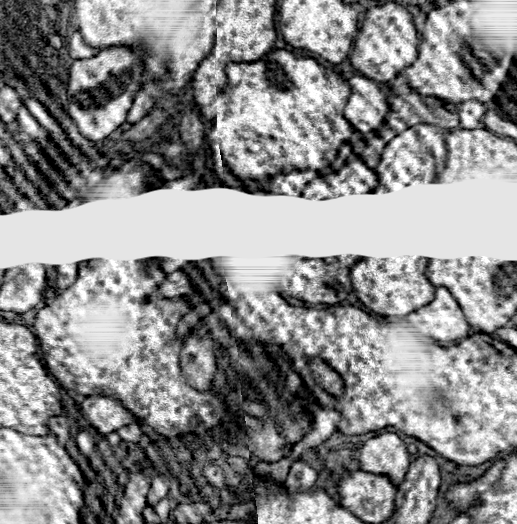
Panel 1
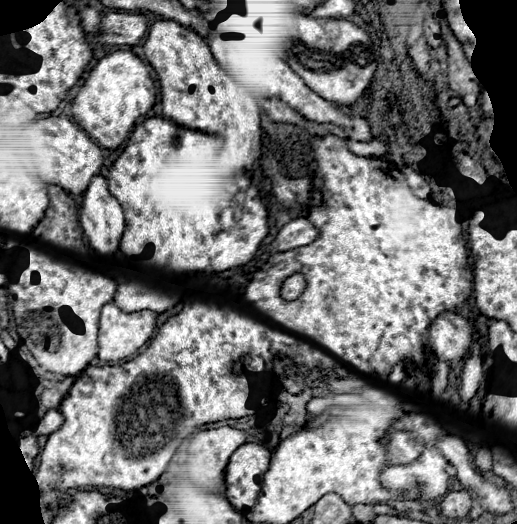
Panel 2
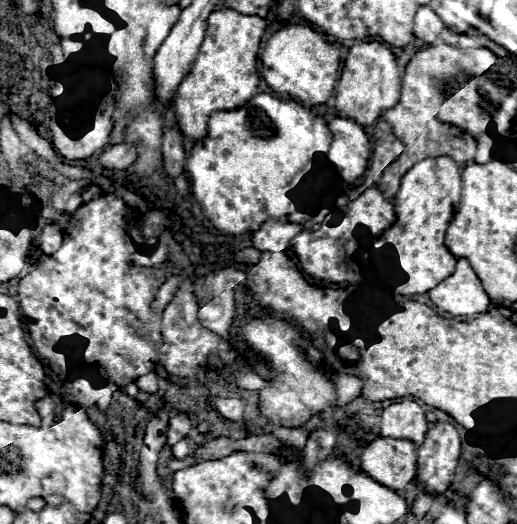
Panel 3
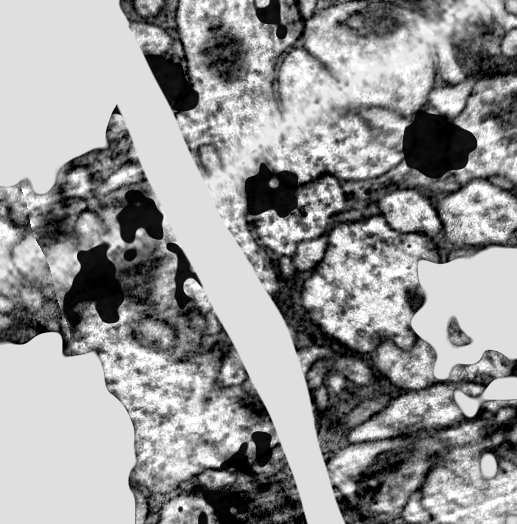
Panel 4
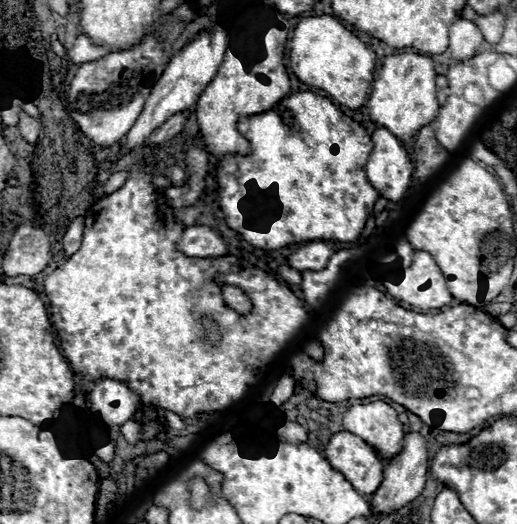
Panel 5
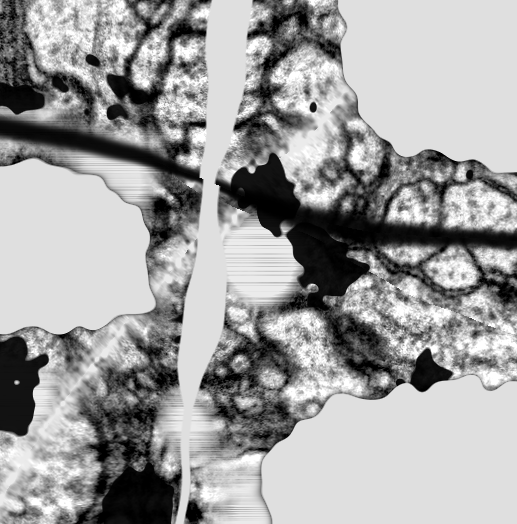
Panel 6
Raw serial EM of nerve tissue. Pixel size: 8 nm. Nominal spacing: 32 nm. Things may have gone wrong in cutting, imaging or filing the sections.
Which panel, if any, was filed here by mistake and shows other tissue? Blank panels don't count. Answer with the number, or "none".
none

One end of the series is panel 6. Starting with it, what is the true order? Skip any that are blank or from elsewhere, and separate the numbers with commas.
6, 3, 1, 4, 5, 2

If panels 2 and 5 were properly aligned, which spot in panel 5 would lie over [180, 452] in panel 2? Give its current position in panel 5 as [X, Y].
[404, 413]

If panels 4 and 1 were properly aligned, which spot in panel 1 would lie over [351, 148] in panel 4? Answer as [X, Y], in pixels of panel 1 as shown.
[407, 170]

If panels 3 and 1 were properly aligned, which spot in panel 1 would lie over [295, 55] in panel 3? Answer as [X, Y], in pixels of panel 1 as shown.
[312, 15]

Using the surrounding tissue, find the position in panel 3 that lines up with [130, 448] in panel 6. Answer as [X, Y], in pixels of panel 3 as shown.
[125, 448]

